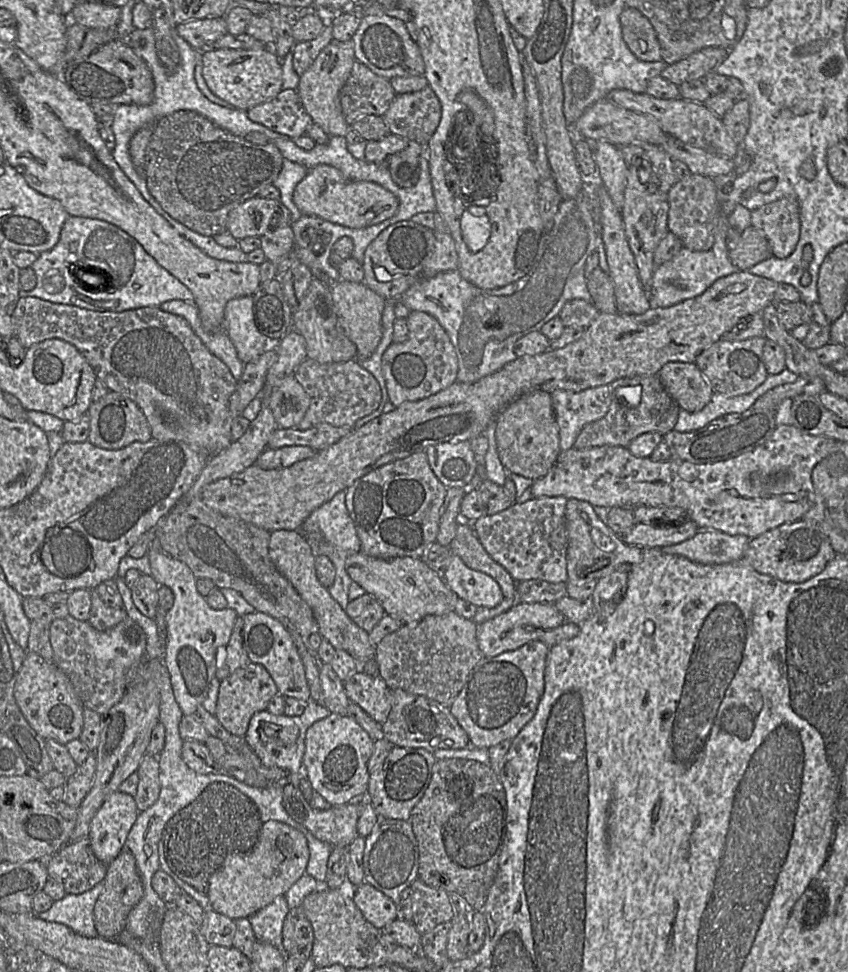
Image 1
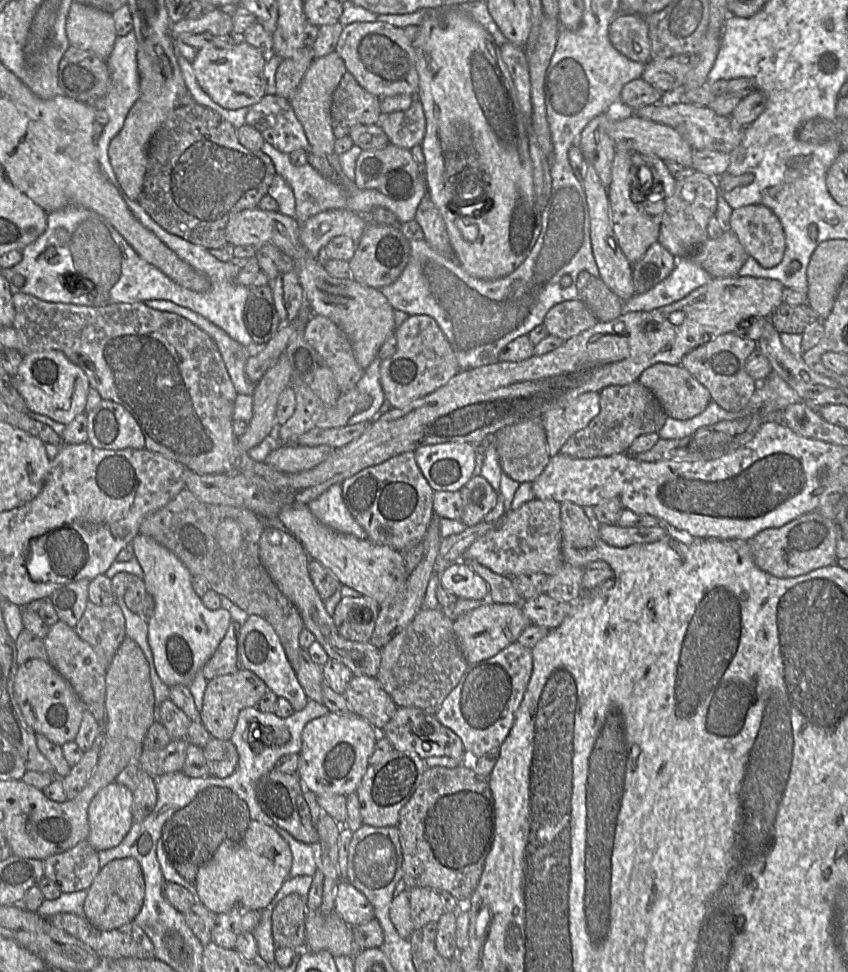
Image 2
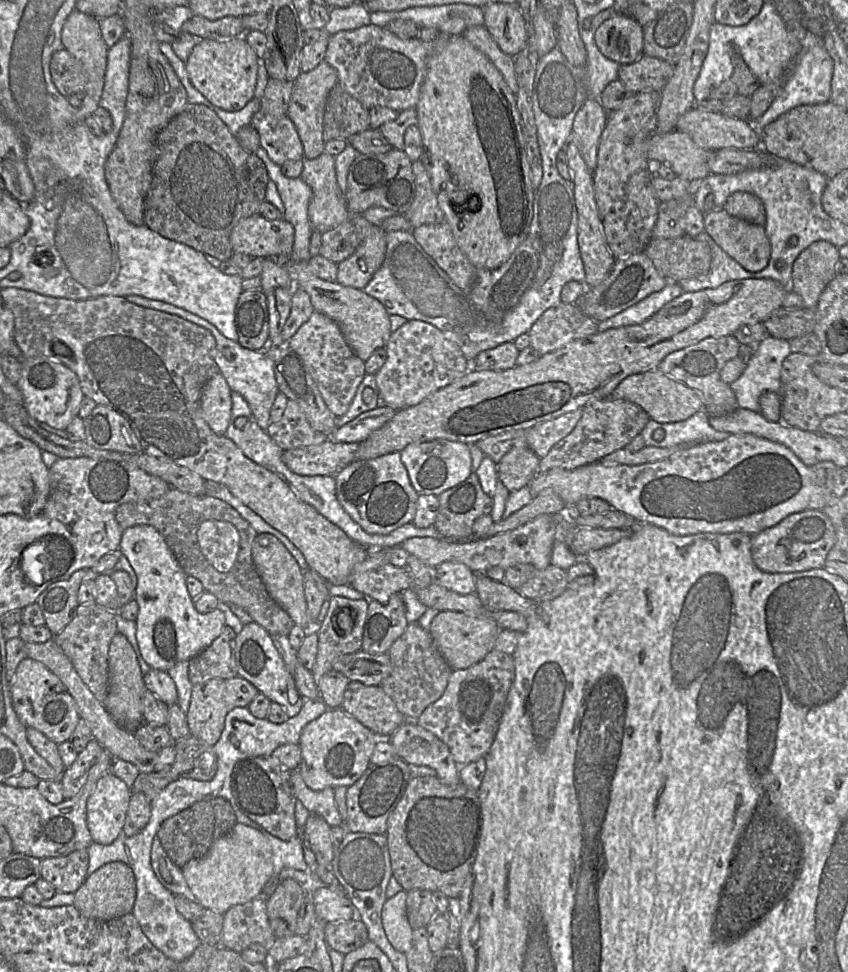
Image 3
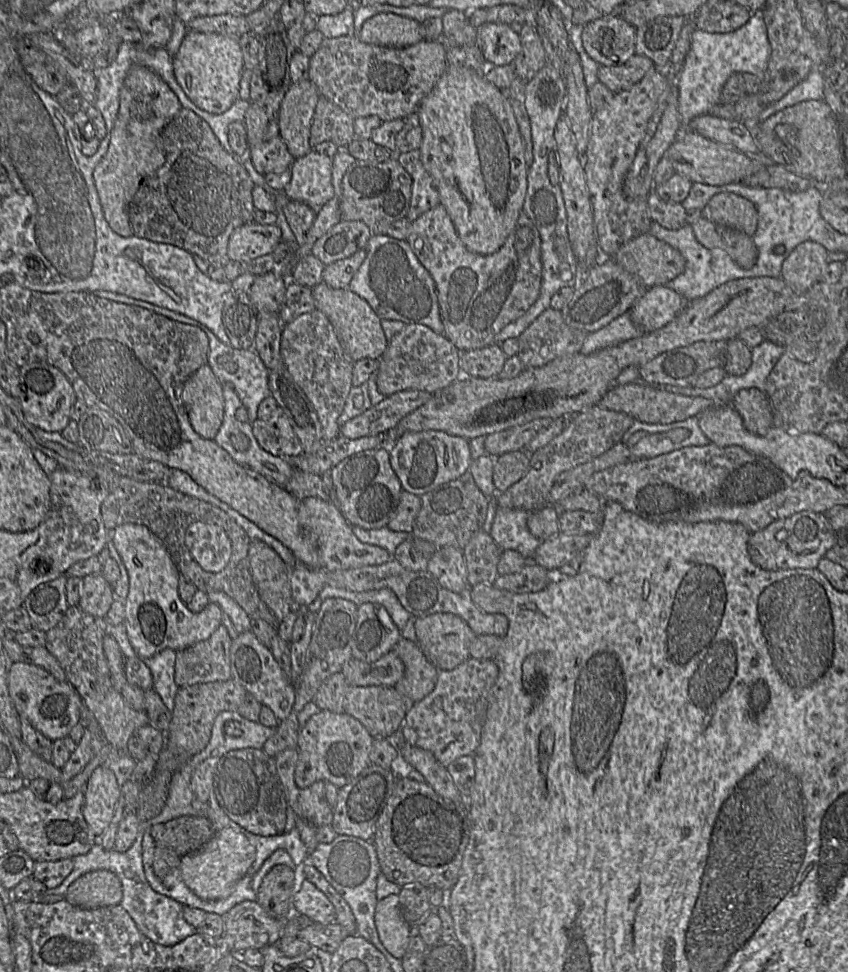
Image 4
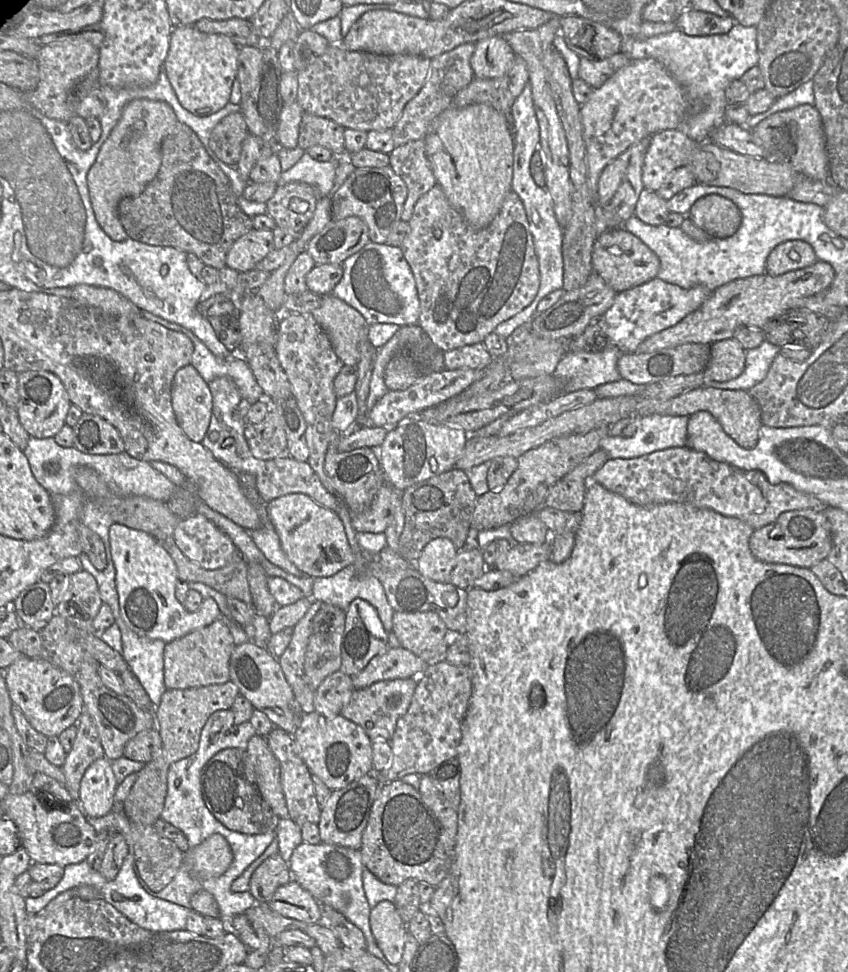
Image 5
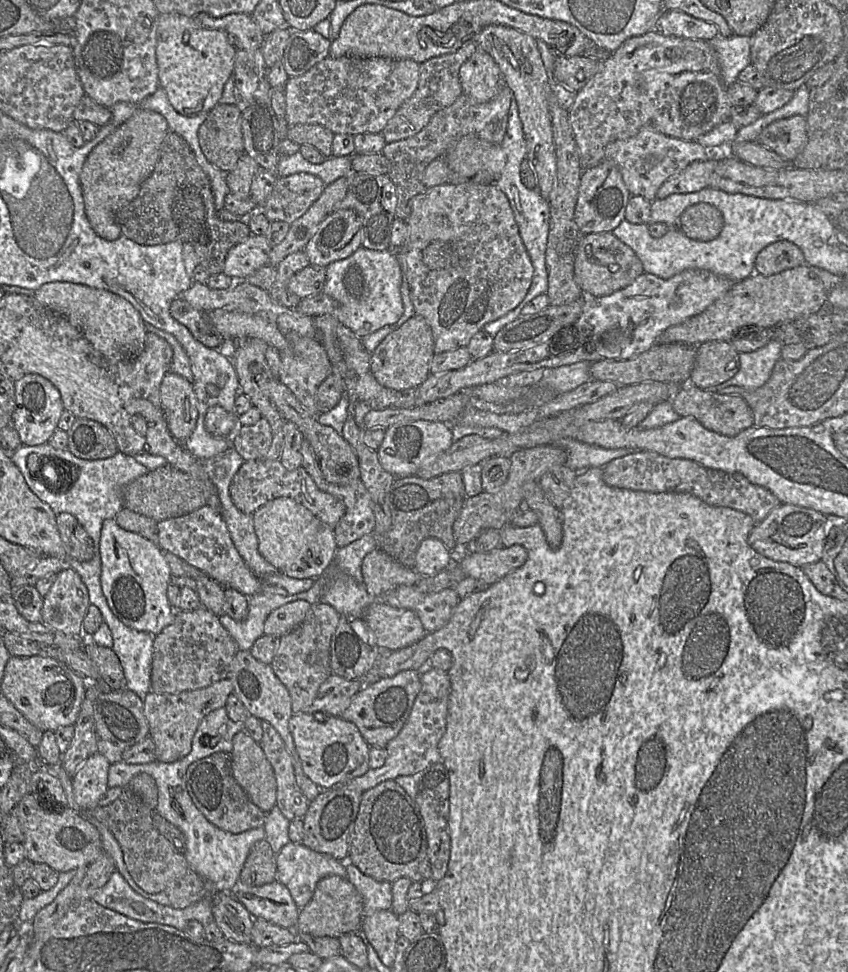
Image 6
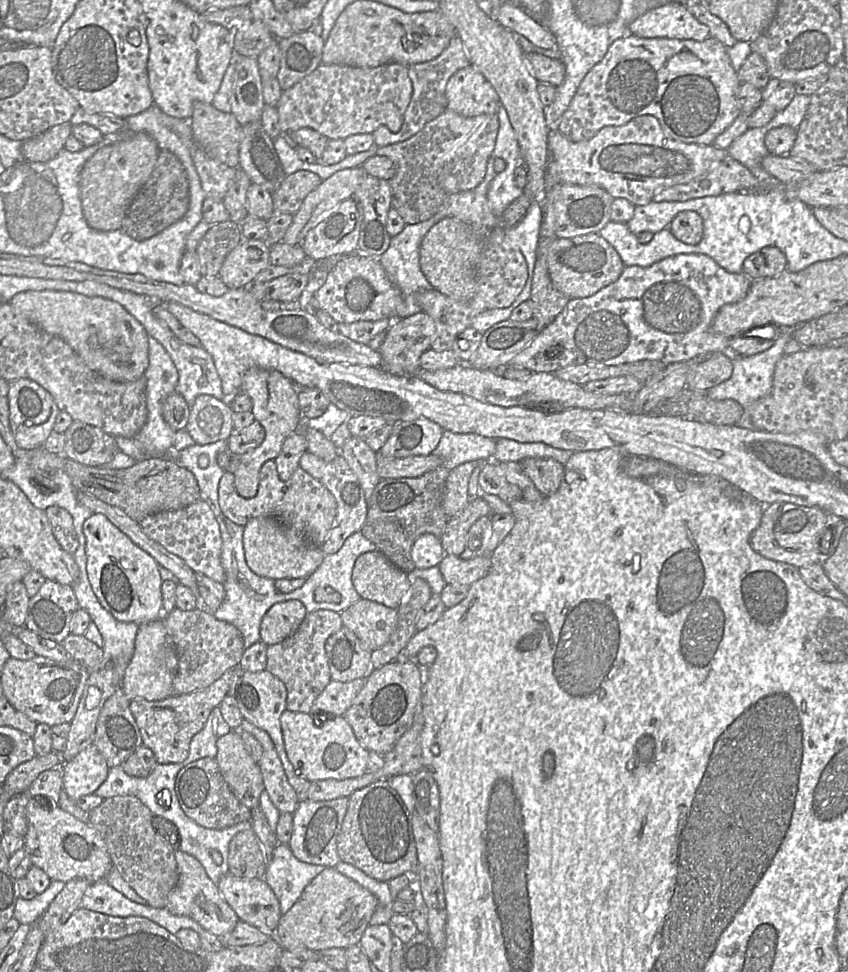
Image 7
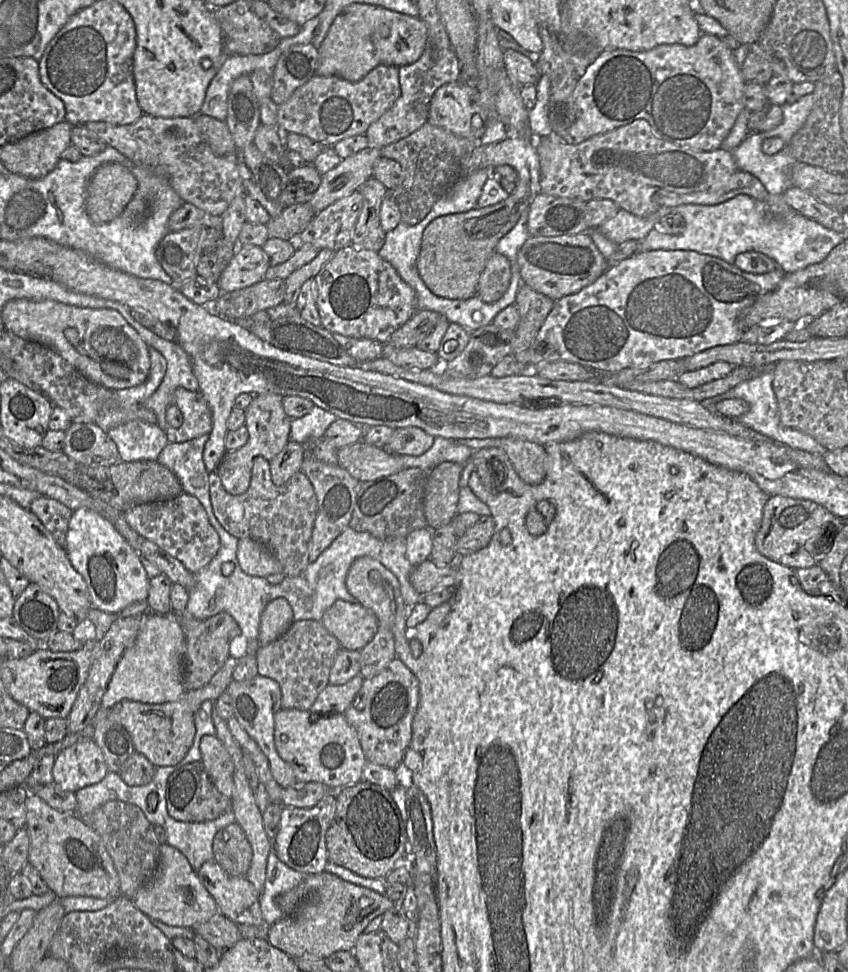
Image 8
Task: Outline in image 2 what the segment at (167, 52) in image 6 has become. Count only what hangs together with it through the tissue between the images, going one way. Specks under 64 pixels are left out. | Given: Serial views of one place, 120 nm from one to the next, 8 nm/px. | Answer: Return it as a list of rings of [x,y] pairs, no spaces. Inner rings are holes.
[[[242,41],[228,48],[204,47],[192,61],[196,80],[202,90],[224,109],[251,107],[266,93],[264,68],[266,57],[260,50]]]

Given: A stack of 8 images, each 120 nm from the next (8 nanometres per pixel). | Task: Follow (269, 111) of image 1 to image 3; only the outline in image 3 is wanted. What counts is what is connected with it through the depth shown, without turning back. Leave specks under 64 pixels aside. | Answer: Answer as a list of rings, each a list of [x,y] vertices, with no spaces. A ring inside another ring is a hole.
[[[261,110],[254,113],[251,126],[259,134],[260,147],[277,165],[305,159],[302,142],[293,122],[287,115],[272,116]]]

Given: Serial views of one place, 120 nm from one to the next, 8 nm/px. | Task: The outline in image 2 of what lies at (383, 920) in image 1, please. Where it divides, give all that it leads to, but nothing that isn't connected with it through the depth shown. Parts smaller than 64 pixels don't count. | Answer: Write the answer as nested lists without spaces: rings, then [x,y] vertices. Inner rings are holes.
[[[346,881],[338,883],[334,912],[350,926],[374,919],[372,904],[364,894]]]

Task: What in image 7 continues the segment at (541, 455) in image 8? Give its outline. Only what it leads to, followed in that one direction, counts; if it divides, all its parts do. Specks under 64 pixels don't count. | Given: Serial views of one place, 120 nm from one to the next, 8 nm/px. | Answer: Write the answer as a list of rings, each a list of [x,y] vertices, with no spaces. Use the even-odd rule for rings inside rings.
[[[526,458],[520,462],[524,472],[545,497],[560,487],[564,465],[550,458]]]

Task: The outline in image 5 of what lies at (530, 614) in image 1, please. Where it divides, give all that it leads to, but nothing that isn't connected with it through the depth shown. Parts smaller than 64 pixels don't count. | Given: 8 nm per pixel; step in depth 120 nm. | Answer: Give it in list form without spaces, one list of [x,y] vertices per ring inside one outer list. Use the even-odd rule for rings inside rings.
[[[394,611],[392,624],[396,645],[410,650],[426,663],[443,660],[452,635],[459,634],[449,630],[435,612]]]

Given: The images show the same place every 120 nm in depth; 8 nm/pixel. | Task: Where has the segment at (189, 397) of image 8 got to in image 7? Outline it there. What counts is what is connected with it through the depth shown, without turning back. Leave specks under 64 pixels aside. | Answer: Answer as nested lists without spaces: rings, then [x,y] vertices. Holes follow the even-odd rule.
[[[199,395],[190,407],[185,430],[196,444],[228,440],[232,432],[234,411],[229,403],[211,395]]]

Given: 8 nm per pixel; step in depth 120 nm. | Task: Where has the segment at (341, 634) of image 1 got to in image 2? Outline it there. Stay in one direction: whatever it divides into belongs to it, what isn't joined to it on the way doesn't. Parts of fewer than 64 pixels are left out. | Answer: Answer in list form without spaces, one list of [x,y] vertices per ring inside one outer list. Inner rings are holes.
[[[265,527],[259,540],[259,556],[279,590],[296,606],[303,619],[304,627],[311,631],[329,658],[347,666],[353,676],[376,677],[381,663],[380,649],[368,642],[354,642],[340,635],[333,617],[325,608],[308,572],[310,556],[303,545],[292,534],[273,527]]]

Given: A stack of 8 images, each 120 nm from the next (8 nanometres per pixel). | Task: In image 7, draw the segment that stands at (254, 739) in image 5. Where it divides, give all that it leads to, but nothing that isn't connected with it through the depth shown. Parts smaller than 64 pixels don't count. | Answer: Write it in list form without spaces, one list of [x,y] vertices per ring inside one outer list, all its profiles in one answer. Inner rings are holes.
[[[234,729],[230,733],[218,737],[216,745],[217,755],[215,760],[234,796],[249,809],[259,807],[260,795],[265,790],[261,770],[259,764],[253,760],[245,749],[239,729]]]

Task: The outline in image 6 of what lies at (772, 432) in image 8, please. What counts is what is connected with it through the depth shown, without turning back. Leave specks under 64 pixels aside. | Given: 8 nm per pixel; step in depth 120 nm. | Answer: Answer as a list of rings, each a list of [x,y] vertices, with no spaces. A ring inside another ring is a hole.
[[[771,339],[765,346],[752,352],[739,353],[740,367],[731,379],[707,390],[719,392],[729,386],[756,389],[764,385],[771,376],[776,362],[782,358],[783,344]]]

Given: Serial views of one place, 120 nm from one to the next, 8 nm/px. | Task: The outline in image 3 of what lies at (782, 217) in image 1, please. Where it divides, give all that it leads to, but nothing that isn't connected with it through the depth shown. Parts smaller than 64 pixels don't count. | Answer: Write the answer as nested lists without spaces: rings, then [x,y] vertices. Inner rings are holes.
[[[723,209],[711,210],[704,213],[704,232],[747,271],[767,267],[771,245],[764,226],[733,217]]]

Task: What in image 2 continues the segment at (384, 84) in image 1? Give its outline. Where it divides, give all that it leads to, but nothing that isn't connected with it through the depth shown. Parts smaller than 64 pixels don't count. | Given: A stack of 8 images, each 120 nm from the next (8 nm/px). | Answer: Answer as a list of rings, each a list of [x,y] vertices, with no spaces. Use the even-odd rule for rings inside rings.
[[[346,71],[332,96],[331,122],[335,138],[347,136],[357,125],[378,124],[381,116],[380,98],[367,92]]]

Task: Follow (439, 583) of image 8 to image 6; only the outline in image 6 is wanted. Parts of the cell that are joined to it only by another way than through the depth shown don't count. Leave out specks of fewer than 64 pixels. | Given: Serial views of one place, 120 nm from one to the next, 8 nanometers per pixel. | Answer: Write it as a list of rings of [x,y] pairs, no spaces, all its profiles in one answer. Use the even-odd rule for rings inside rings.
[[[521,545],[499,547],[488,552],[468,553],[458,562],[466,577],[492,584],[521,567],[528,558]]]

